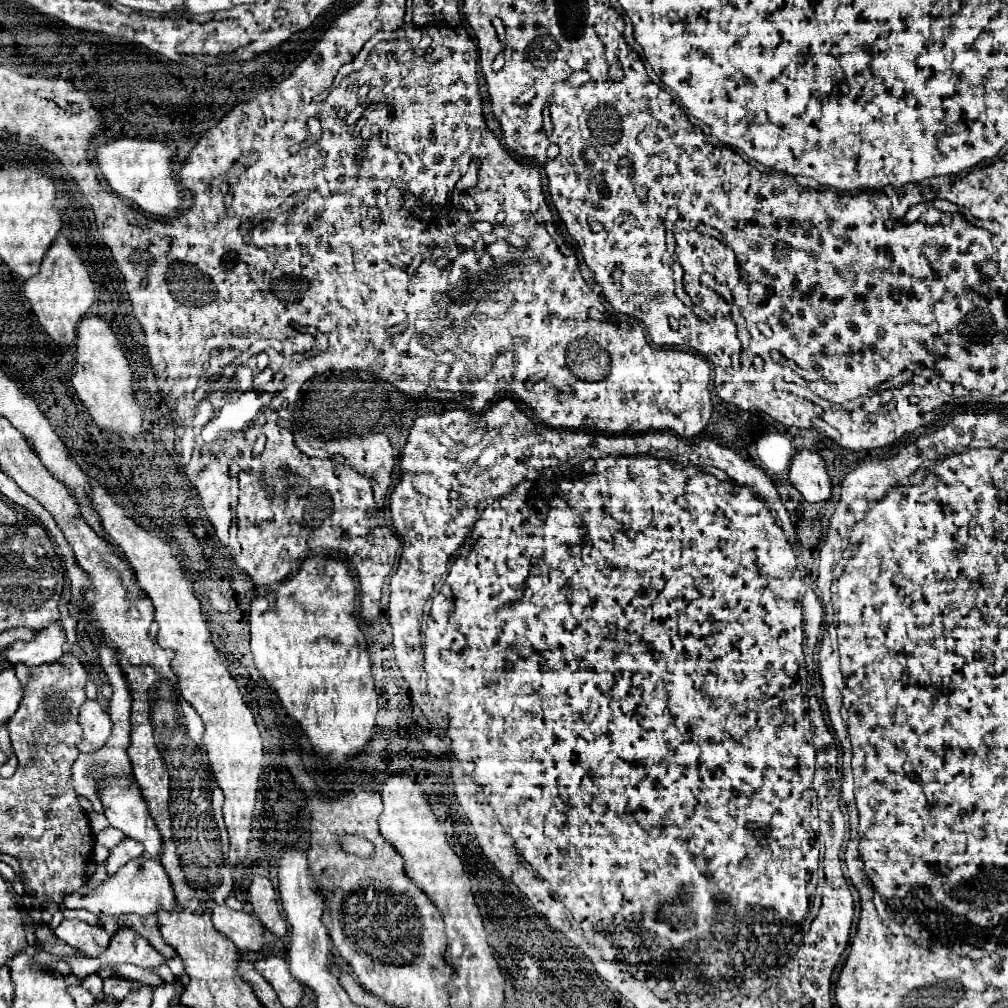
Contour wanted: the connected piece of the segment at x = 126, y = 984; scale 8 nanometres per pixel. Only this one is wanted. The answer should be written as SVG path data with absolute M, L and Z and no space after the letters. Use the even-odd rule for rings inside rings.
M109 976L109 978L105 978L103 992L107 998L121 1002L131 992L131 982L125 978L119 978L119 976Z

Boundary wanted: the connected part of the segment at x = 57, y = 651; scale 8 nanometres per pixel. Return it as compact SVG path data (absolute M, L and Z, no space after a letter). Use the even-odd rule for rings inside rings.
M43 628L29 642L15 642L11 648L3 652L3 658L11 664L27 664L39 666L45 662L55 662L61 658L67 636L63 628Z

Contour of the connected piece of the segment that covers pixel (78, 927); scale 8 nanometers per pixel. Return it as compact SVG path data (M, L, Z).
M77 918L63 920L59 924L59 928L55 930L55 934L63 942L83 950L85 956L101 954L109 946L109 938L111 938L105 930L95 928L95 926L91 926L91 924L83 922L83 920L77 920Z

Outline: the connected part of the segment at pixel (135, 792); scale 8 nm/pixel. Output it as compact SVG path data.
M117 776L113 778L105 778L105 780L99 780L99 786L101 786L101 802L103 802L103 808L105 808L105 816L109 820L109 824L121 832L125 832L129 838L137 840L139 844L143 844L145 852L143 856L147 858L159 858L161 852L163 852L163 838L157 830L157 826L153 824L151 816L149 816L149 810L147 810L147 804L141 796L141 790L135 782L129 782L127 778L125 780L117 780Z

